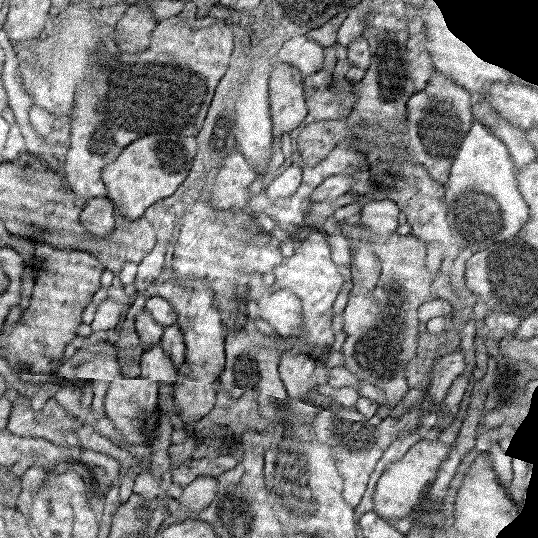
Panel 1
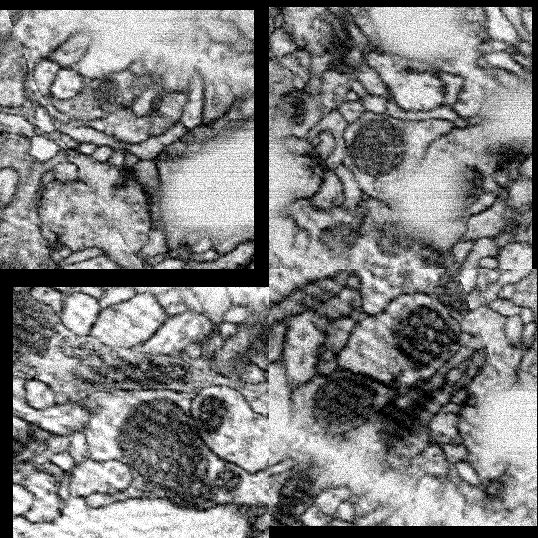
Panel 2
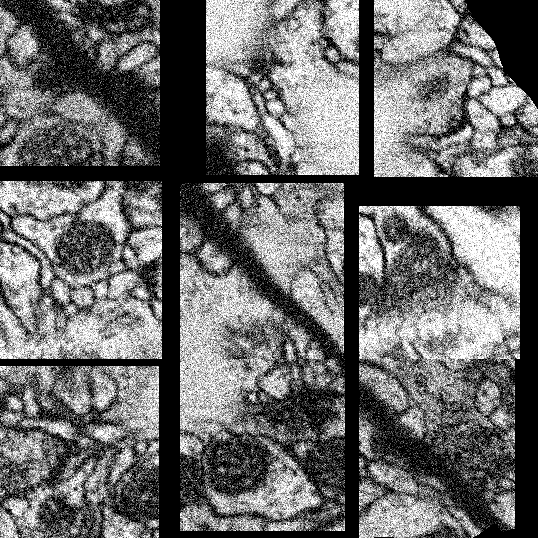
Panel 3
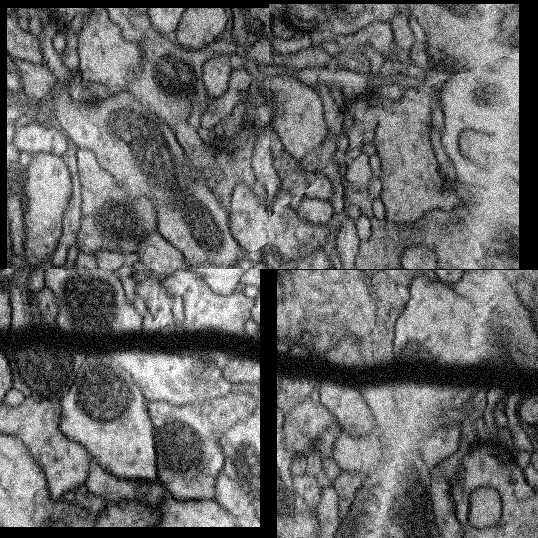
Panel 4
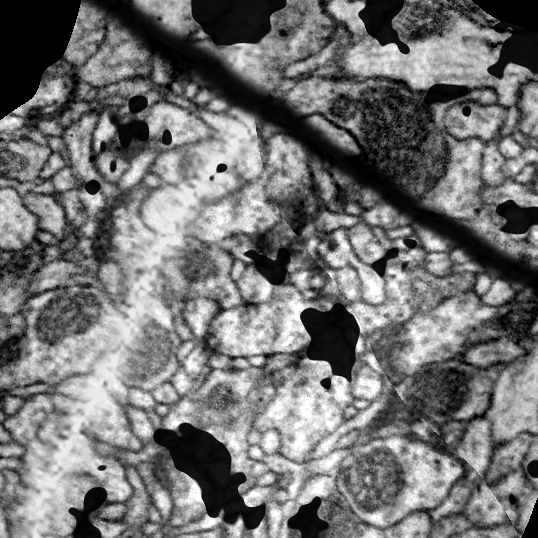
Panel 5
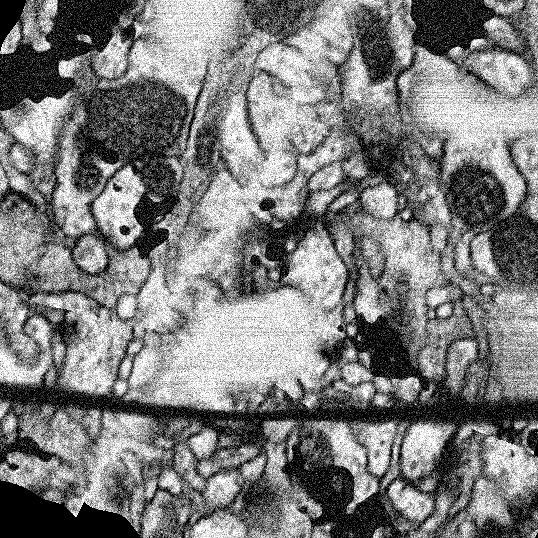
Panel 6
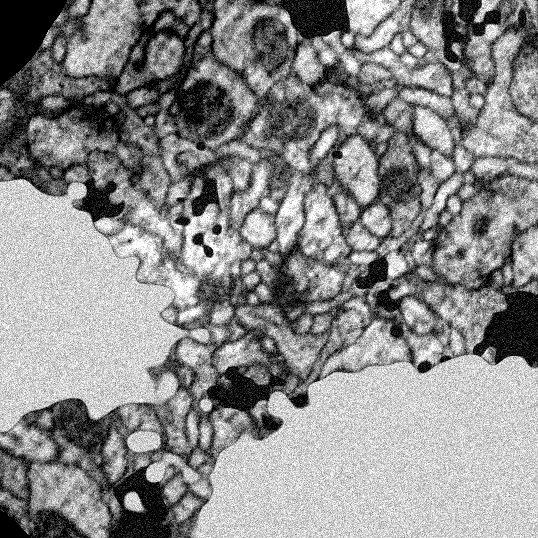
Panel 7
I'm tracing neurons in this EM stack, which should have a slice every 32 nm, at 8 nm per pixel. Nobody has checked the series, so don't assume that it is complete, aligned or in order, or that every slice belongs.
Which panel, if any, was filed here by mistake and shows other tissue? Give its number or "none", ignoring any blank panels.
none

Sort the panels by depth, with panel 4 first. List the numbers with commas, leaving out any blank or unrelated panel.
4, 1, 6, 3, 5, 2, 7

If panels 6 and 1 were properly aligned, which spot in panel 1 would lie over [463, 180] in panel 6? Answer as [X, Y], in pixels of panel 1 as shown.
[465, 201]

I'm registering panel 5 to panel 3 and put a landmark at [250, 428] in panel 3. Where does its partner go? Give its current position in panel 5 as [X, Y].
[365, 440]

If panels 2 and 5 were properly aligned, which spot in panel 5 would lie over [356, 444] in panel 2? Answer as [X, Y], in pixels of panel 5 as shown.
[435, 346]

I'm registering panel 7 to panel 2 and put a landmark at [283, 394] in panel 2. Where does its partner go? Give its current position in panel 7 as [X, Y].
[57, 467]

